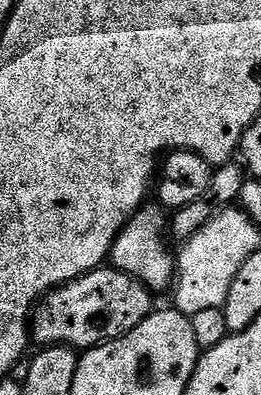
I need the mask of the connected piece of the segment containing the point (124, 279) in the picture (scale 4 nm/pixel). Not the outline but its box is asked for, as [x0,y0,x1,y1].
[32,265,152,349]

